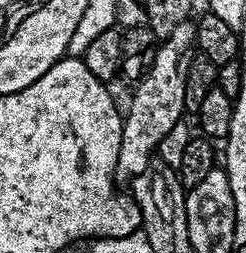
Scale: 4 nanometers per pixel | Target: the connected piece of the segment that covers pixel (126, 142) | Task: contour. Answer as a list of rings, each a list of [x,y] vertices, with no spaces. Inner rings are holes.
[[[192,20],[179,23],[171,35],[167,35],[158,44],[155,63],[151,63],[149,72],[136,82],[133,98],[129,101],[121,122],[121,142],[119,143],[119,159],[115,174],[118,182],[132,182],[133,178],[150,168],[153,152],[157,144],[172,131],[186,112],[185,88],[187,87],[187,71],[195,56],[197,43],[197,27]]]

